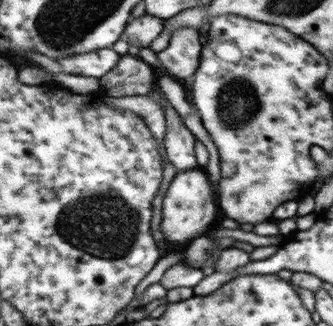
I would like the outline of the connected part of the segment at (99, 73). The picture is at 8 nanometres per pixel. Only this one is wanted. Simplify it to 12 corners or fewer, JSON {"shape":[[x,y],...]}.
{"shape":[[111,48],[56,60],[64,72],[101,79],[121,55]]}

